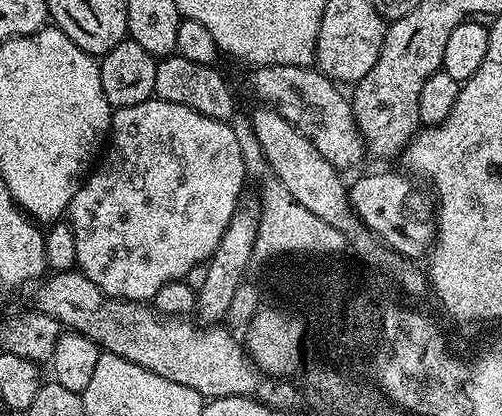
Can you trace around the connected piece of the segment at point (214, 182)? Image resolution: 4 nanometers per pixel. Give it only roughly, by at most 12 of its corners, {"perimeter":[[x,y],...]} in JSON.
{"perimeter":[[116,107],[67,211],[76,269],[148,303],[245,186],[229,122]]}

